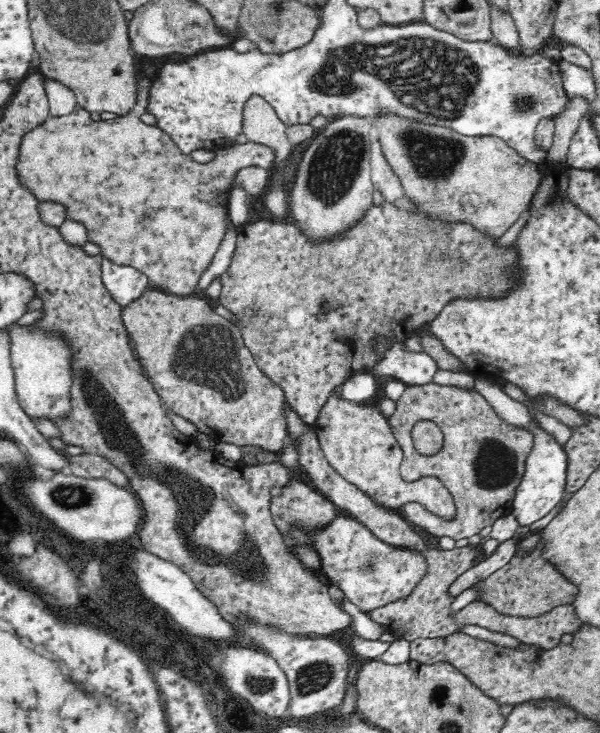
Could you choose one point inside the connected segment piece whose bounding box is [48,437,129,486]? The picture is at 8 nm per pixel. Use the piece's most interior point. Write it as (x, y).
(86, 465)

